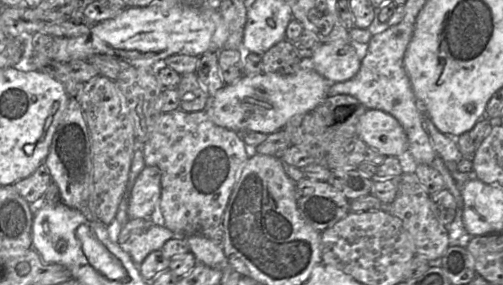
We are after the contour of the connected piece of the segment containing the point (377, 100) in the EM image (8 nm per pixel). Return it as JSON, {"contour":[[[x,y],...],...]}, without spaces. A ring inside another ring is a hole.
{"contour":[[[352,28],[349,30],[351,42],[368,44],[367,53],[361,60],[358,73],[345,82],[330,83],[327,96],[350,95],[359,100],[367,109],[384,111],[394,118],[403,127],[408,138],[408,152],[419,164],[430,165],[438,156],[433,149],[427,132],[425,131],[409,77],[405,71],[403,58],[395,57],[394,40],[382,44],[382,40],[371,39],[368,29]]]}

